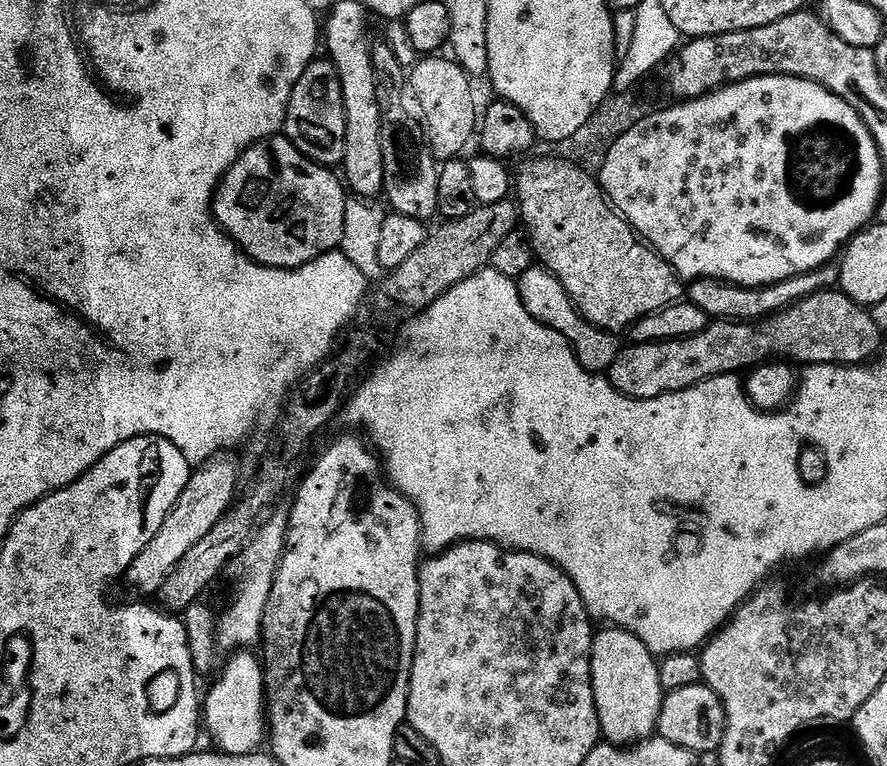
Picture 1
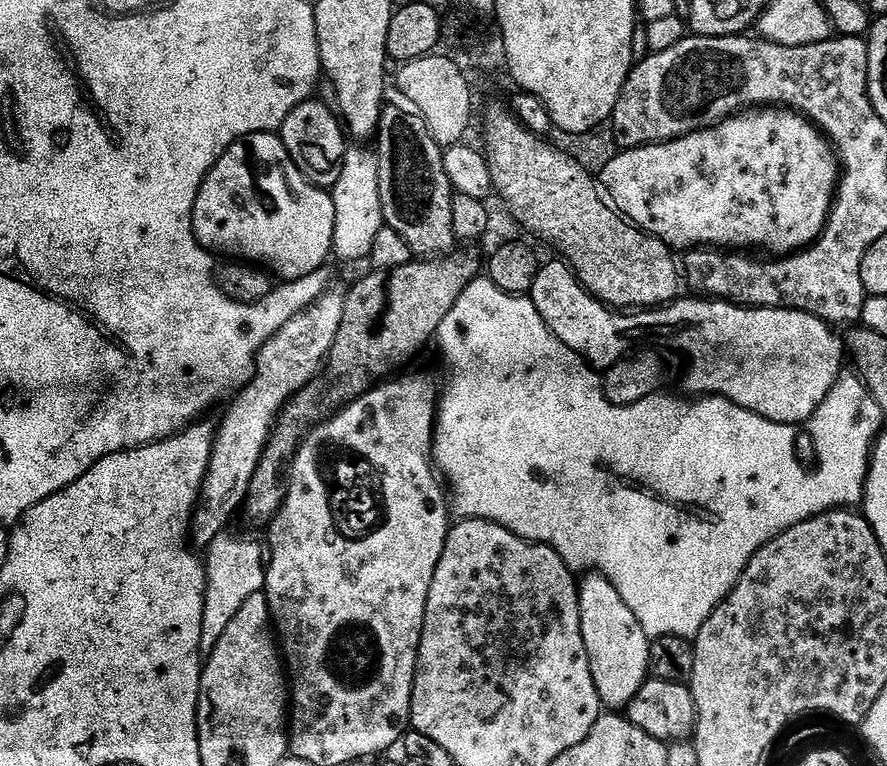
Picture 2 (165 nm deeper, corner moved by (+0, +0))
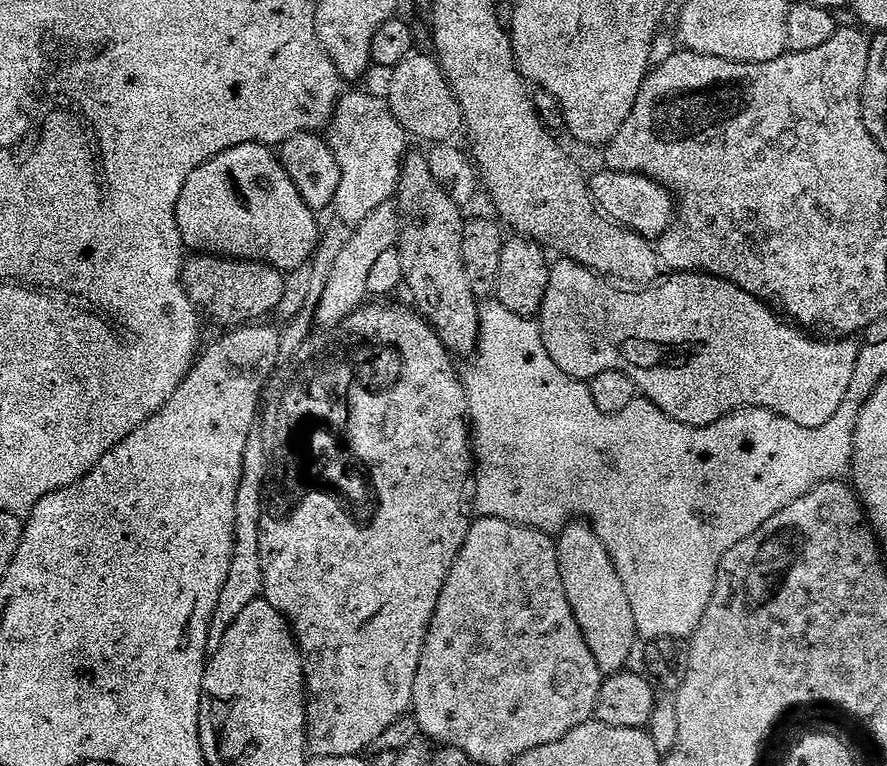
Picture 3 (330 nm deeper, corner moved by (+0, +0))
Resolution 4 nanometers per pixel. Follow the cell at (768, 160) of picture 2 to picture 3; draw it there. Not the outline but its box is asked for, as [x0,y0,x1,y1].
[590,170,674,241]

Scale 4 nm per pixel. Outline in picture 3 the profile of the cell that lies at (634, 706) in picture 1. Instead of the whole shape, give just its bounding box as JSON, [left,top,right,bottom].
[556,522,638,674]

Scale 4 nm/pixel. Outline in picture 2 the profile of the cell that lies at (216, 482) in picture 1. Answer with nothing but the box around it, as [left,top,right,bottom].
[190,290,345,549]

